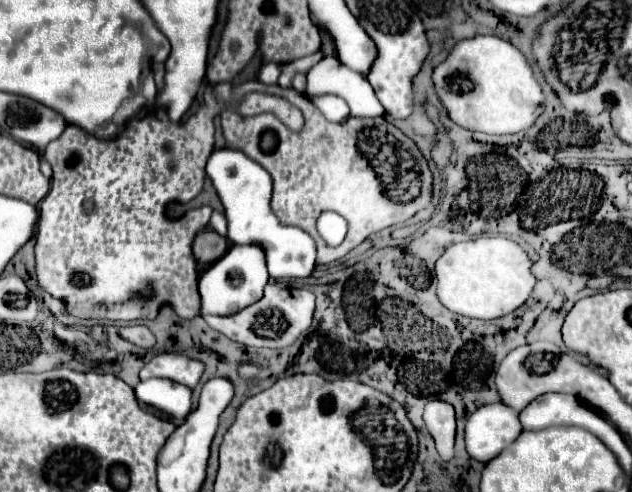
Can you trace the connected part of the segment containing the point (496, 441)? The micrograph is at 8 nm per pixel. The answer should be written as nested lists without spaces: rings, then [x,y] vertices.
[[[487,404],[477,408],[465,424],[467,454],[479,462],[493,460],[521,432],[517,412],[505,404]]]

